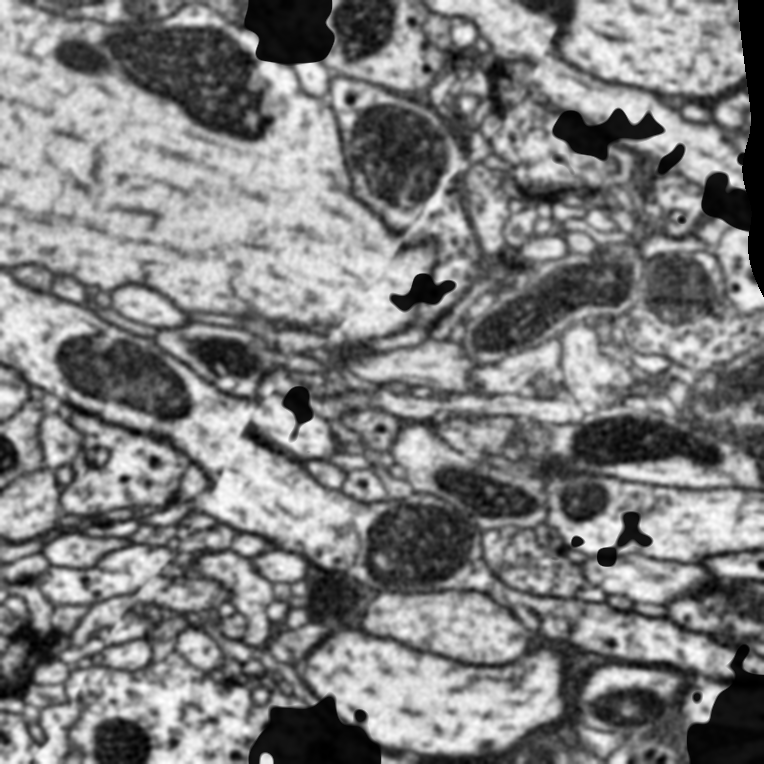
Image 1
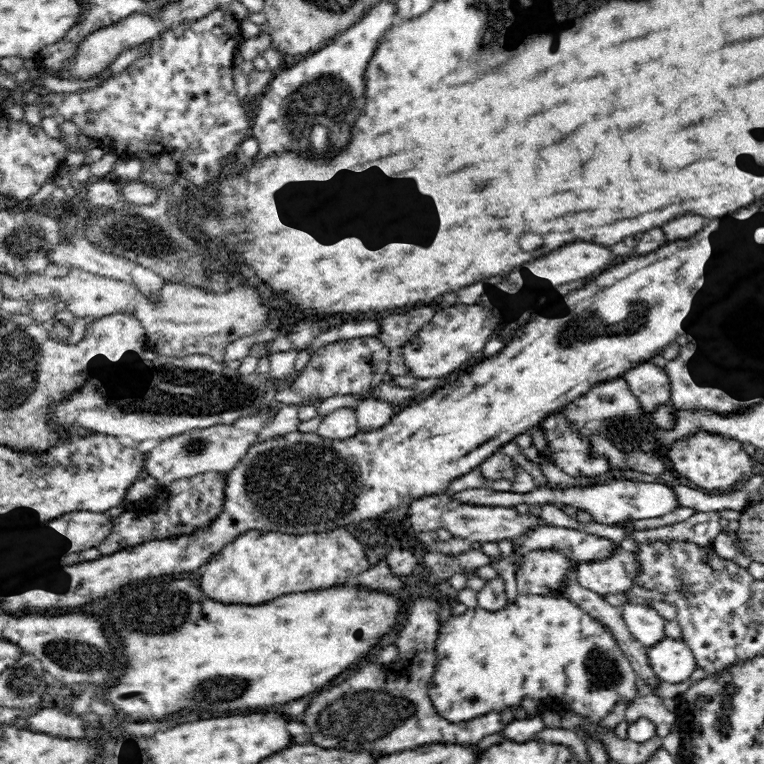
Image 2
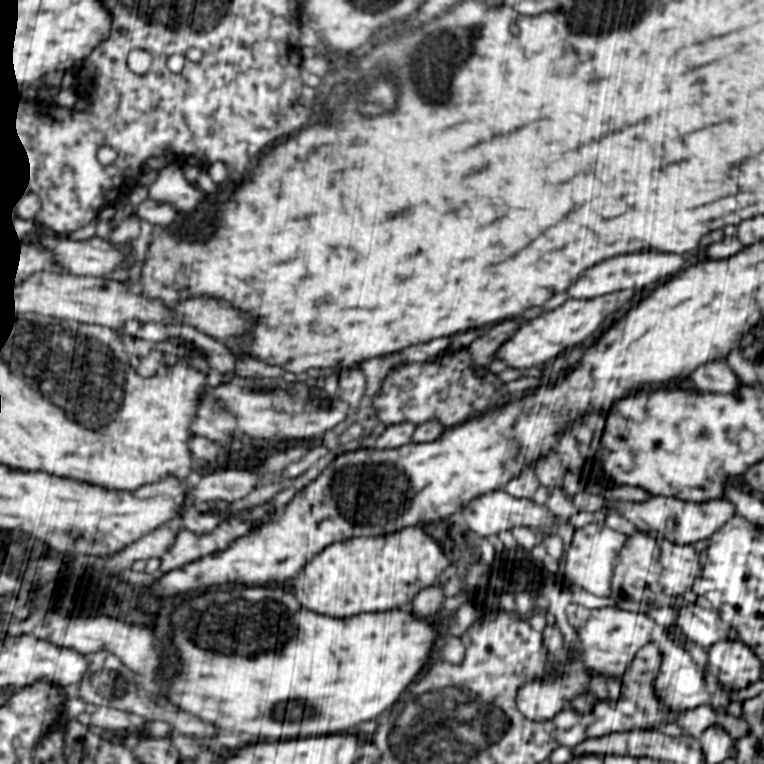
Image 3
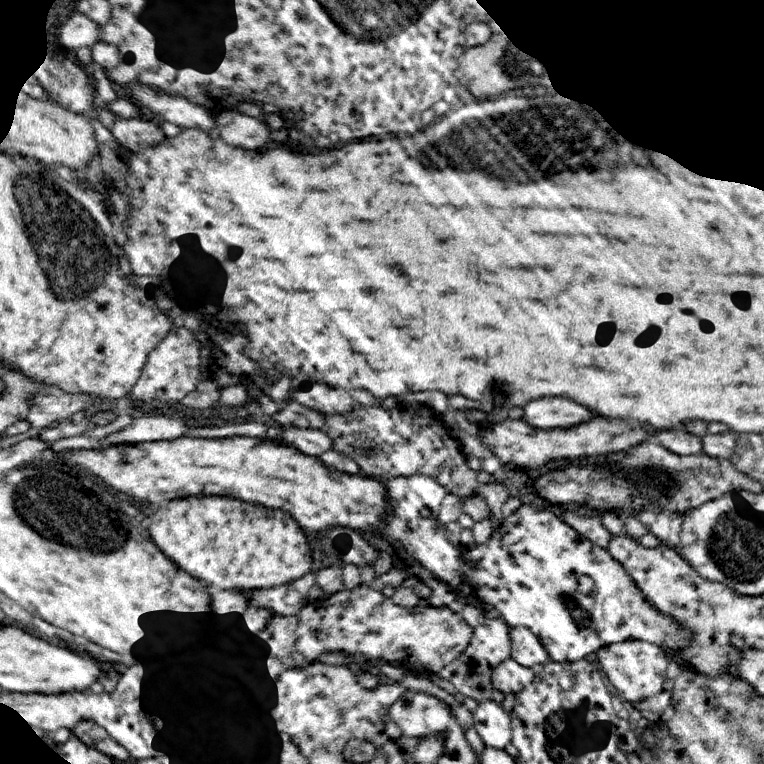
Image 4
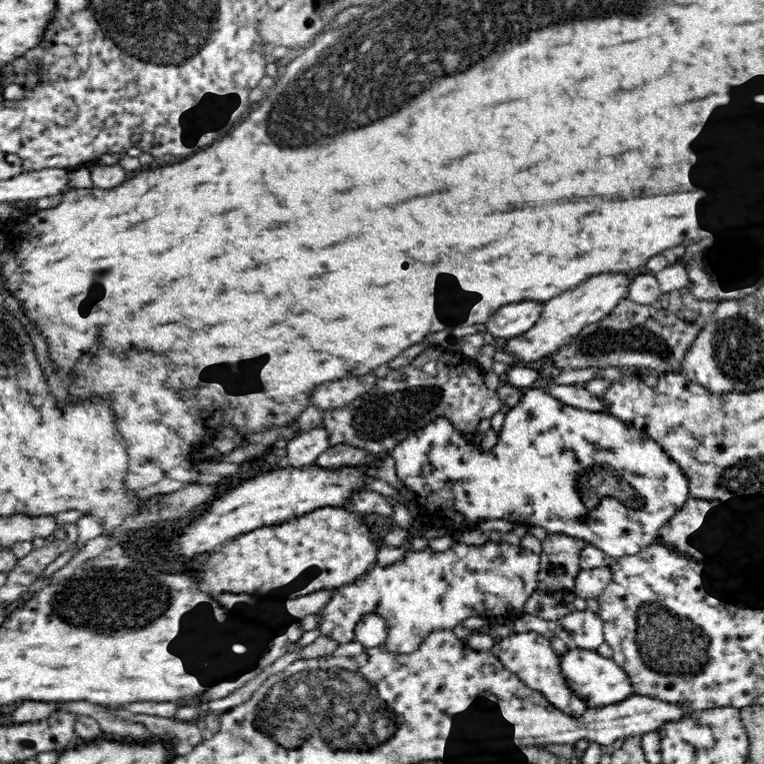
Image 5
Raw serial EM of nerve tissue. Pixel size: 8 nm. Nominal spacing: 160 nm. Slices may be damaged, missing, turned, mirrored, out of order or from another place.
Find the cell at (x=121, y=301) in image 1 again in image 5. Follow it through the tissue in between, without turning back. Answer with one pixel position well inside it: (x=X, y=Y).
(x=515, y=320)

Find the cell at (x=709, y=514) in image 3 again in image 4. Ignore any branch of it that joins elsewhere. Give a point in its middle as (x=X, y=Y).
(x=528, y=650)

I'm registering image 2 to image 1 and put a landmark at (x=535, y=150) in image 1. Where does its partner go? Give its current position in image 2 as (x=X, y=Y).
(x=163, y=96)

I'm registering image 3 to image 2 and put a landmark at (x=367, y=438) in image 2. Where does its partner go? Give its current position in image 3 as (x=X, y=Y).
(x=435, y=441)

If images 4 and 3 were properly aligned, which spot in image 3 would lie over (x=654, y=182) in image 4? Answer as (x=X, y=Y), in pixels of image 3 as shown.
(x=547, y=52)

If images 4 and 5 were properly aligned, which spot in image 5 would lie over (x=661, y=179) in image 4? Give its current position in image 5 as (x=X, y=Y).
(x=505, y=55)

